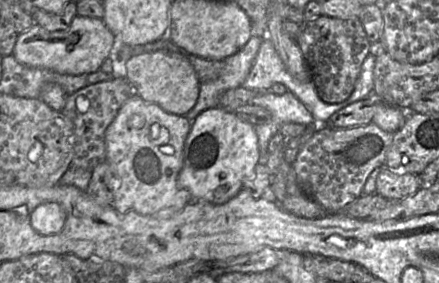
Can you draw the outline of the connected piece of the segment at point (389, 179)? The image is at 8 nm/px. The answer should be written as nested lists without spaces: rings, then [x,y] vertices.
[[[382,166],[376,179],[375,194],[389,201],[397,201],[411,196],[421,187],[419,175],[397,174]]]

